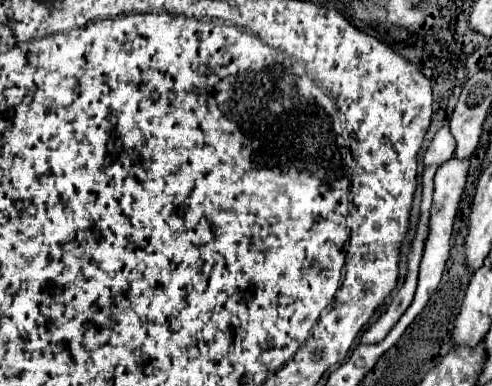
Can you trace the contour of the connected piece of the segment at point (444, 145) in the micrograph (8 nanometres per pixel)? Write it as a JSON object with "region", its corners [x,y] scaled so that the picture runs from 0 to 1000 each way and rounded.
{"region":[[[902,326],[902,332],[894,332],[886,342],[886,352],[882,352],[878,373],[870,378],[870,389],[866,389],[866,399],[862,399],[858,415],[862,415],[866,430],[874,430],[874,425],[894,430],[907,415],[915,415],[915,404],[923,404],[923,389],[927,389],[927,363],[915,347],[915,332]]]}

